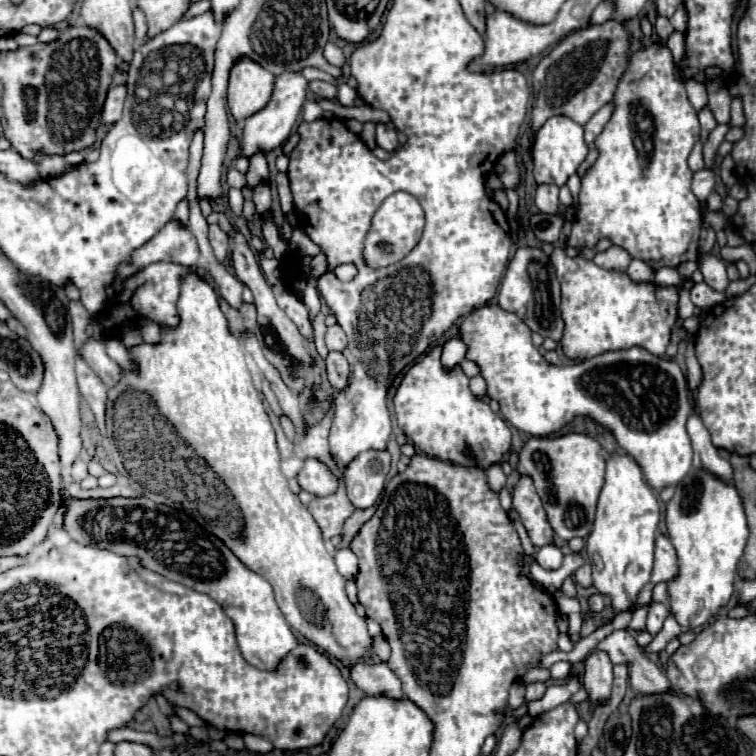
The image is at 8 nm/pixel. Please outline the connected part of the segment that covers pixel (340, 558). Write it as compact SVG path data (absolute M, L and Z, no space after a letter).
M338 549L334 553L334 561L336 561L338 573L344 579L356 579L356 575L358 575L358 559L352 553L352 549Z

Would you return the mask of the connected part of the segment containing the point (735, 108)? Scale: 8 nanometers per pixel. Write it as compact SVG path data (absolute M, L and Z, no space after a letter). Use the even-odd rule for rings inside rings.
M732 97L732 117L730 117L732 127L742 127L744 125L744 111L742 111L742 99Z

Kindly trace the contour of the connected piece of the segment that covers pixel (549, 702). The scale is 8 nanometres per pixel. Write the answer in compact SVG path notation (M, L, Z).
M572 674L566 685L559 687L549 686L541 699L531 701L528 704L528 714L532 717L537 717L562 703L568 702L570 697L581 687L578 677Z

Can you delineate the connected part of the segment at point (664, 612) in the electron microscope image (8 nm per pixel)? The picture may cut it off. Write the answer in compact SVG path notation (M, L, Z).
M652 603L650 605L650 611L648 611L648 621L646 621L646 631L650 635L656 635L662 625L664 625L664 619L668 617L668 607L666 605L660 605L660 603Z

